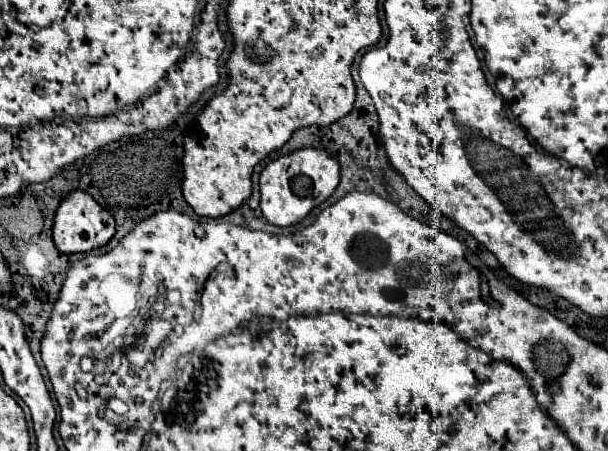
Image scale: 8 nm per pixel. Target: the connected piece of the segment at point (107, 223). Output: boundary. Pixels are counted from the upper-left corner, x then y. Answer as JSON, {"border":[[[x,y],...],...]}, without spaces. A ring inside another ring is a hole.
{"border":[[[73,192],[63,200],[63,204],[57,208],[55,224],[53,224],[53,240],[61,254],[77,254],[77,252],[91,252],[101,246],[105,246],[115,234],[115,220],[109,216],[107,210],[99,208],[91,196],[85,196],[85,192]]]}

